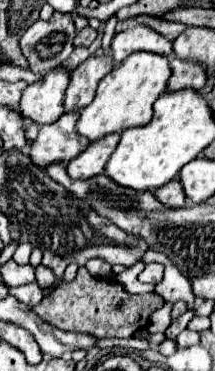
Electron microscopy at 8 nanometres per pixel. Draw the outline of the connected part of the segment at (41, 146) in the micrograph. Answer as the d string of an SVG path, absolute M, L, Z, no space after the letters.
M79 111L63 113L57 123L49 123L39 129L39 137L29 151L35 165L47 167L55 161L69 163L89 145L87 139L81 139L81 135L77 135L77 119Z

